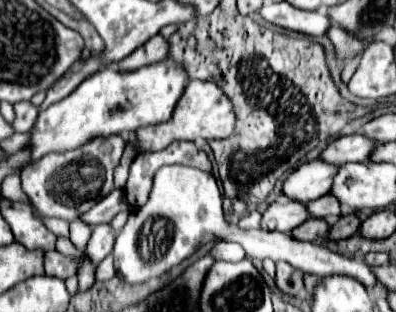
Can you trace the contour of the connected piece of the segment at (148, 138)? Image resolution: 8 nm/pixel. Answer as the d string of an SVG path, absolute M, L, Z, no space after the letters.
M191 80L185 88L185 94L181 96L181 102L177 104L177 110L173 112L173 118L149 128L137 130L137 142L139 152L155 152L169 146L173 140L217 140L227 138L233 132L235 126L235 112L231 100L225 96L225 92L215 82L205 80Z

